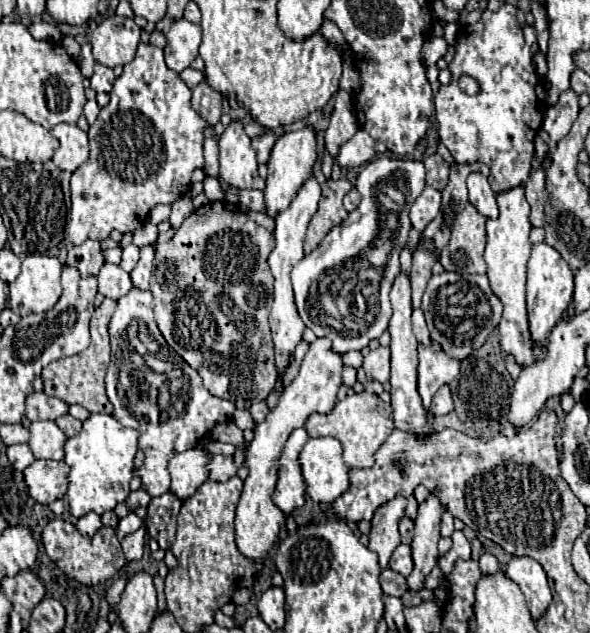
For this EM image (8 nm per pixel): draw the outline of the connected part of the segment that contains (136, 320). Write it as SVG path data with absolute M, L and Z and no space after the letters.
M131 289L125 297L119 299L117 311L111 317L109 325L111 335L111 363L105 375L107 397L113 403L113 417L123 427L133 427L139 431L139 449L145 453L145 461L135 475L141 477L141 489L145 489L151 497L159 497L169 491L169 471L167 463L173 455L197 447L197 443L219 423L227 423L233 419L235 405L227 399L211 395L203 385L197 371L193 371L163 339L157 323L153 319L153 295L149 291Z

